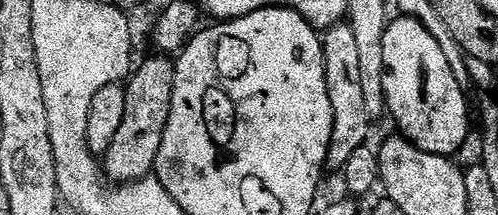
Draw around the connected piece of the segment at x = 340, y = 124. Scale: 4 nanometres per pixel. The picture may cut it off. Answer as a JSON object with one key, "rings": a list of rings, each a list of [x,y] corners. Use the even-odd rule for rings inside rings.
{"rings":[[[341,22],[323,33],[324,69],[326,70],[326,90],[330,94],[330,110],[334,114],[334,126],[330,132],[327,167],[343,170],[354,150],[369,143],[370,121],[366,114],[366,102],[362,99],[362,77],[359,71],[358,45],[354,39],[351,24]]]}

